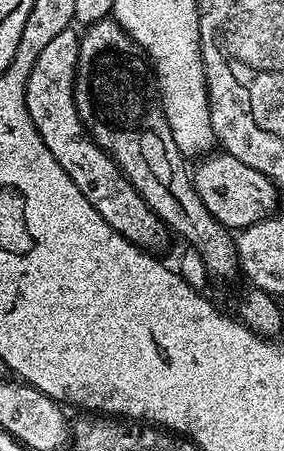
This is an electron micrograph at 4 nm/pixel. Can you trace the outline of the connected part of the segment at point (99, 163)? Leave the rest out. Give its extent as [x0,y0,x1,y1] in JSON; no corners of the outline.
[26,29,168,253]

